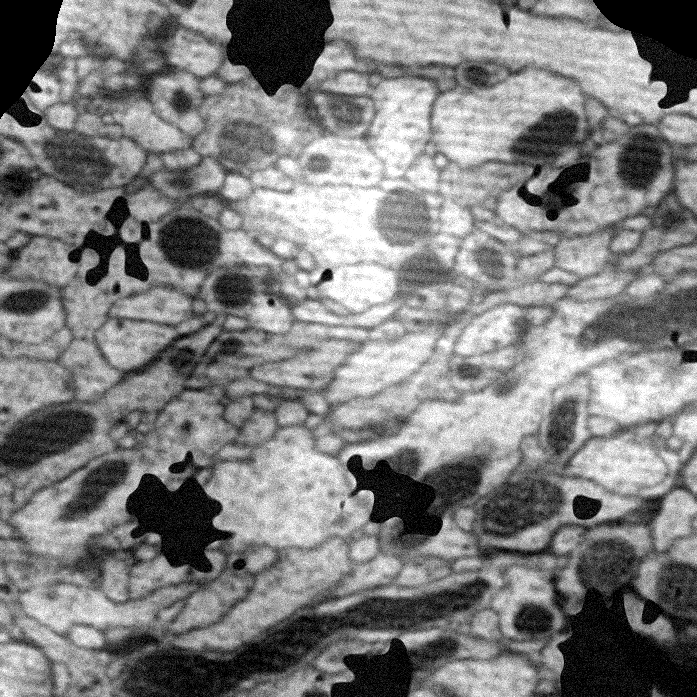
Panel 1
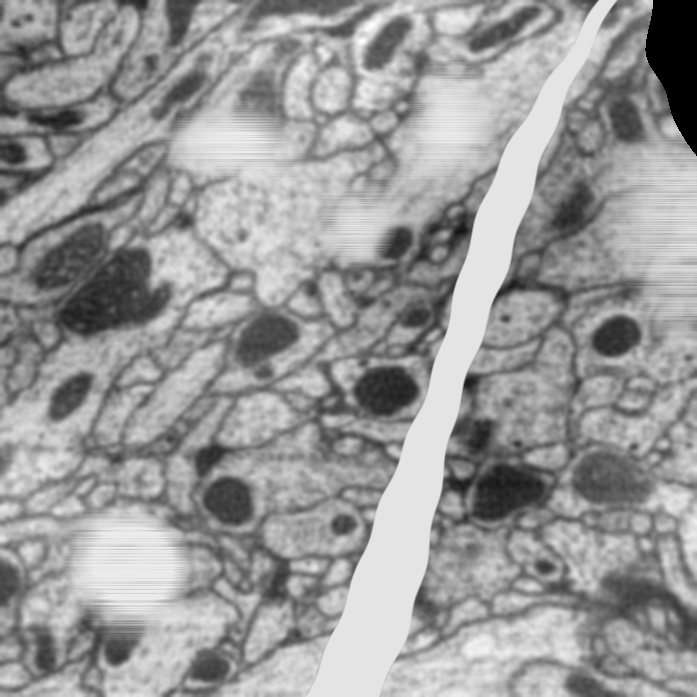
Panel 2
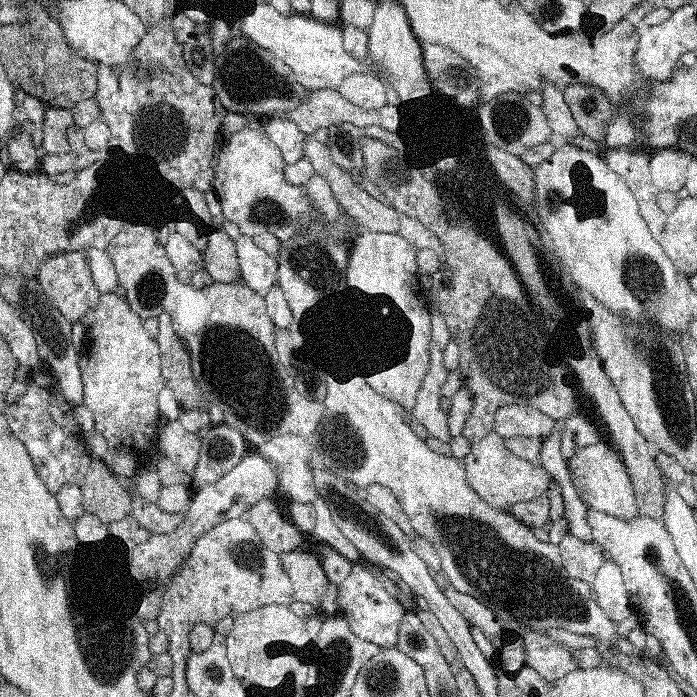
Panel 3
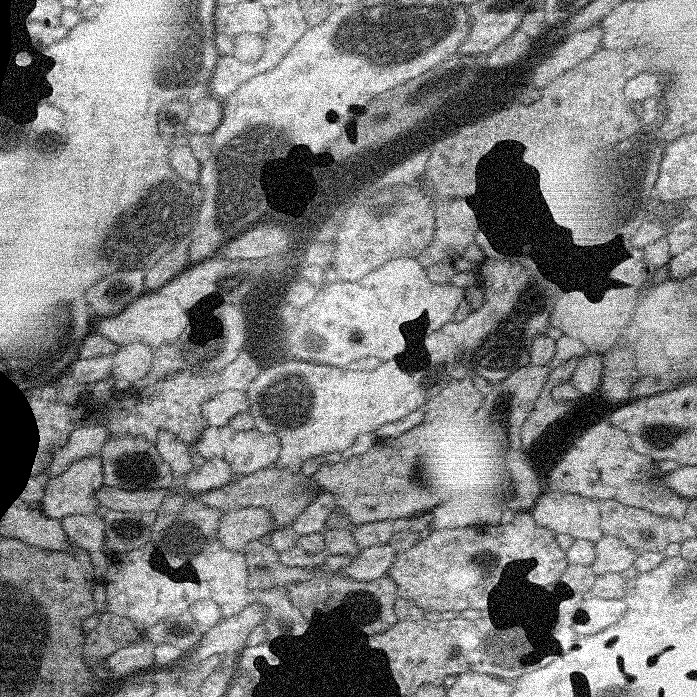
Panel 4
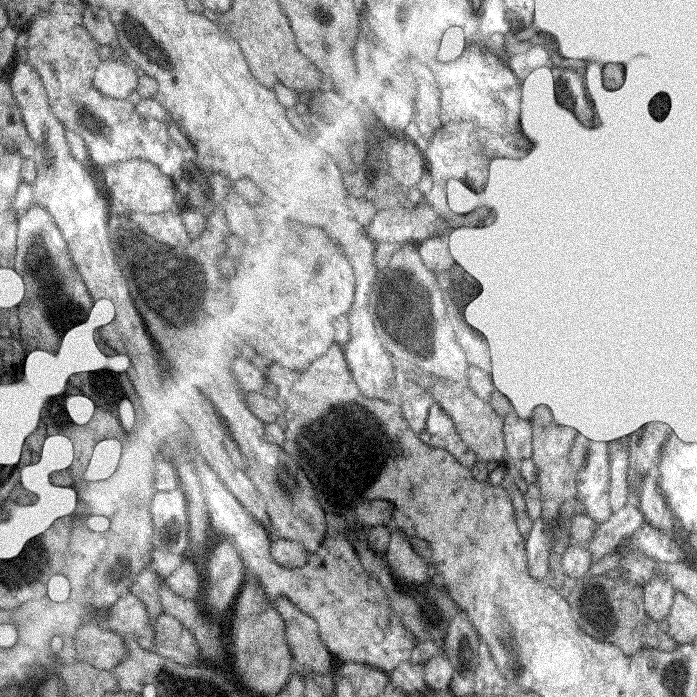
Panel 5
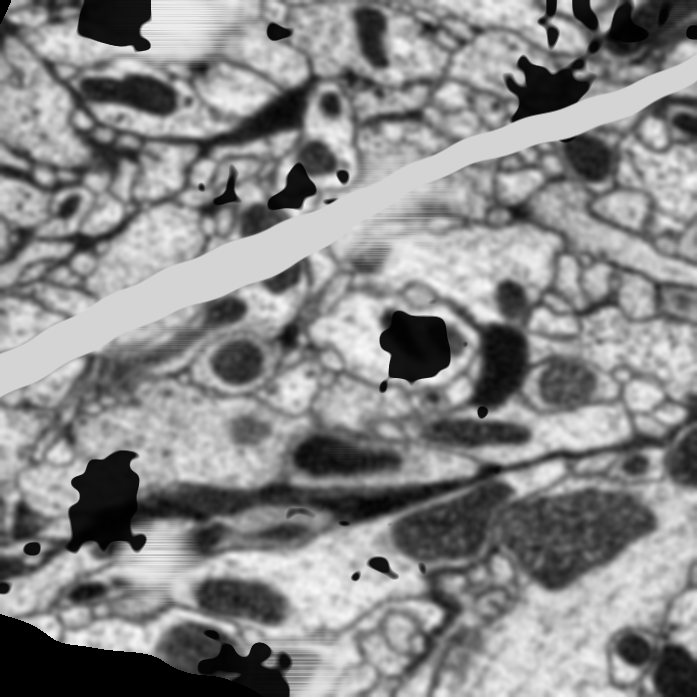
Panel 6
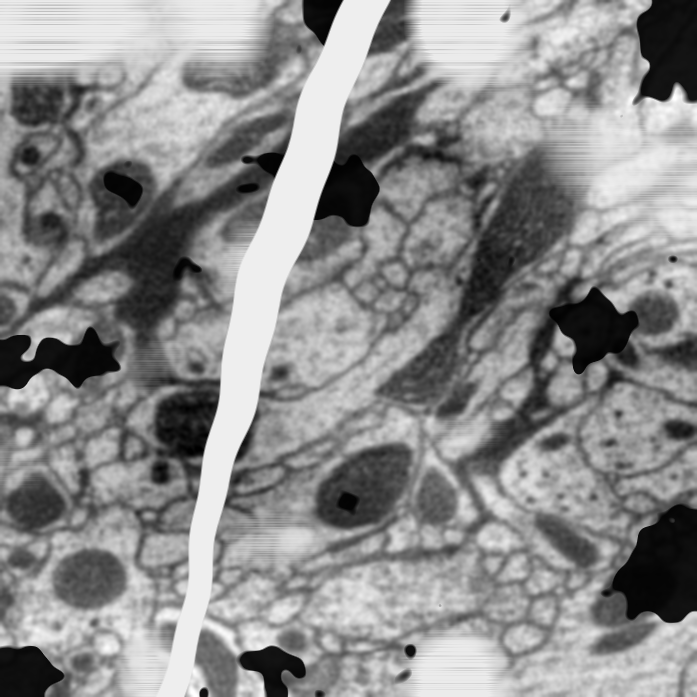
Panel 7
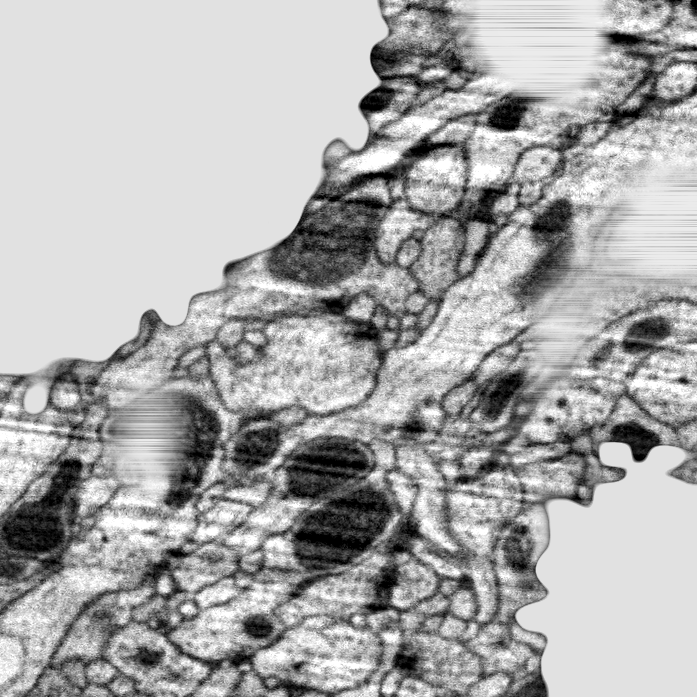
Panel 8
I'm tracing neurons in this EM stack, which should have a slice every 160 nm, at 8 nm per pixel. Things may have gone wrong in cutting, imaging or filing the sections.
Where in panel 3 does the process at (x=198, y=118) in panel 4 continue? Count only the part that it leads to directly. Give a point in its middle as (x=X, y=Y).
(x=559, y=116)

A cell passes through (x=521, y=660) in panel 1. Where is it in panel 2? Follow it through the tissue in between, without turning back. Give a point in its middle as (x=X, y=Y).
(x=53, y=85)

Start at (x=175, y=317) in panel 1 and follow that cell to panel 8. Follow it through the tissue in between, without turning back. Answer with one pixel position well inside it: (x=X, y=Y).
(x=534, y=453)

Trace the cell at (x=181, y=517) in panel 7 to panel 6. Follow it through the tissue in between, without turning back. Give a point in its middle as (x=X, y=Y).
(x=562, y=206)

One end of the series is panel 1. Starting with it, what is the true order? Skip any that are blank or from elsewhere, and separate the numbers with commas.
1, 2, 5, 8, 3, 7, 4, 6

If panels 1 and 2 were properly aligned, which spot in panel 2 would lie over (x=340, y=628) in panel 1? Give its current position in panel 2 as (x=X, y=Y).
(x=177, y=89)

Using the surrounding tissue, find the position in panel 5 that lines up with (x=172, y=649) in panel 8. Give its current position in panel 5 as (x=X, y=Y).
(x=566, y=484)

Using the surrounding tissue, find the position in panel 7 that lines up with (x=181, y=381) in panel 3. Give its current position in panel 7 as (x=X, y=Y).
(x=371, y=543)

